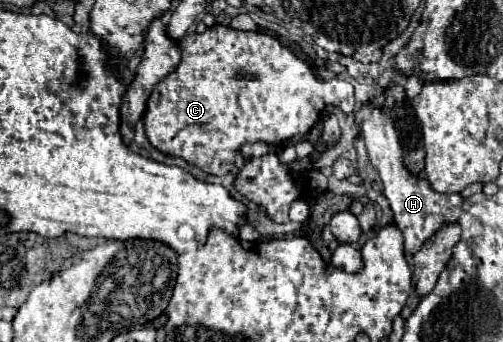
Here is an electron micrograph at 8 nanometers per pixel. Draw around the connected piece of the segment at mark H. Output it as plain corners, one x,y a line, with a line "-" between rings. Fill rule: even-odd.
391,85
385,95
379,95
375,99
375,107
361,107
357,113
357,121
361,127
361,135
367,145
369,161
379,171
383,181
383,193
393,209
395,225
403,233
405,239
405,253
415,255
427,239
431,239
441,227
453,225
461,217
461,205
463,197
459,193
437,193
431,183
425,177
417,177
403,165
403,149
399,145
399,137
395,135
393,121
389,119
389,111
397,101
405,101
405,89

